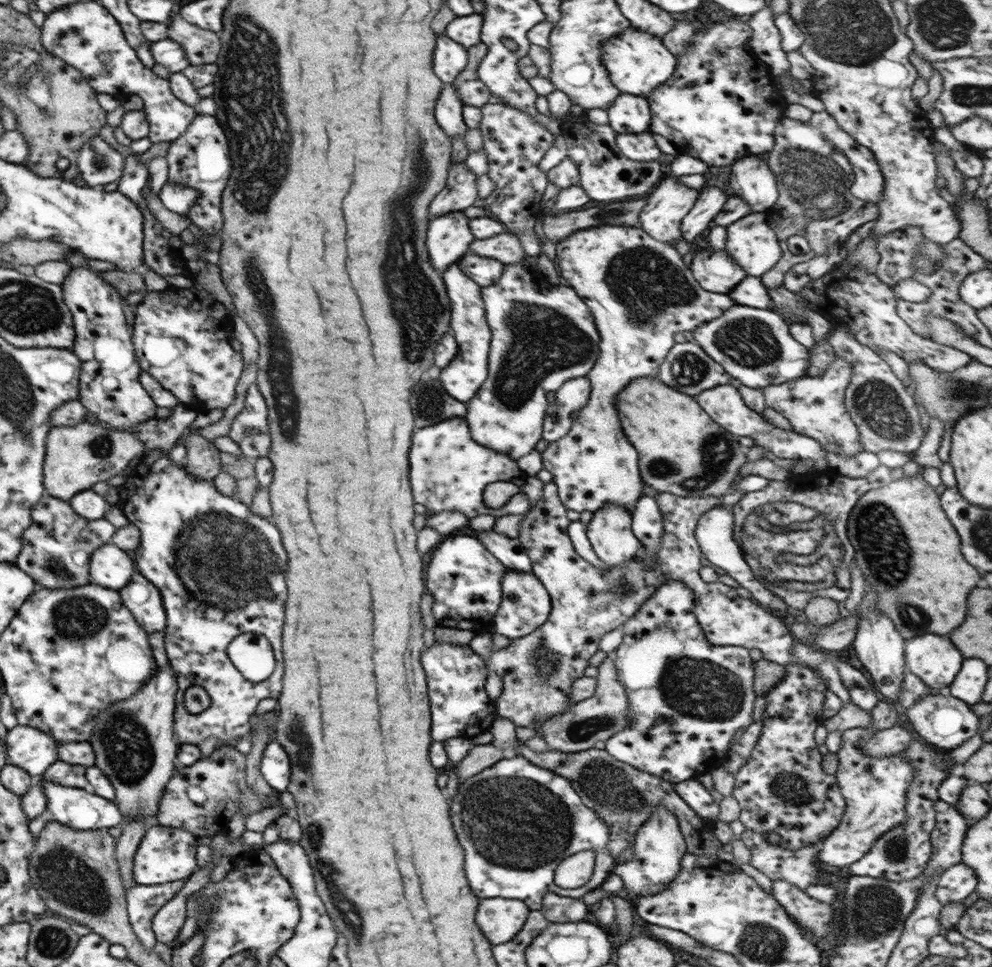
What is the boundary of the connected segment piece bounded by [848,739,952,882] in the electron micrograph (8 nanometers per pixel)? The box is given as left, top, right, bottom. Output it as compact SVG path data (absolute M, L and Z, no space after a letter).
M913 739L906 749L899 753L909 760L909 766L913 766L914 770L913 780L905 793L906 820L899 827L881 835L859 860L848 865L849 874L853 876L901 882L915 878L928 865L931 854L929 834L935 828L935 811L932 806L938 799L937 787L942 780L945 780L945 772L950 770L952 765L942 750L916 739Z

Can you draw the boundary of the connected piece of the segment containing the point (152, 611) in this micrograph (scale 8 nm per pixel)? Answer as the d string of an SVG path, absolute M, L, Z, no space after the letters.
M136 570L129 582L118 590L121 604L129 610L137 624L147 633L162 631L166 626L161 595Z

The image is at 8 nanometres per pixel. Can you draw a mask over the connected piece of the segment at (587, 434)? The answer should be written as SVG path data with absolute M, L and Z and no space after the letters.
M601 225L593 226L593 228L587 228L587 230L579 230L579 232L573 232L571 235L565 237L564 240L559 241L559 244L555 243L555 259L554 262L557 273L560 276L562 283L569 286L581 300L587 305L589 312L592 314L595 328L600 336L598 342L598 356L593 364L593 368L586 374L587 380L590 382L590 393L587 404L580 408L576 412L576 417L572 419L571 426L567 431L567 434L547 445L545 450L540 454L543 469L551 473L551 482L555 484L559 501L567 510L575 510L575 512L583 512L583 510L589 510L594 513L597 509L600 509L605 505L619 505L628 510L631 514L635 501L641 498L644 487L638 471L638 454L633 450L633 446L625 440L625 436L619 428L619 418L617 418L616 402L617 393L624 389L629 382L633 381L637 377L655 377L658 373L659 365L661 365L672 348L673 333L681 332L688 335L689 330L697 328L704 322L709 322L714 318L717 318L724 310L727 310L730 306L734 305L733 300L727 296L727 294L709 294L707 290L703 290L701 286L693 279L692 272L682 262L682 257L677 254L675 248L671 245L661 243L656 239L650 238L645 234L641 228L631 226L619 226L619 225Z

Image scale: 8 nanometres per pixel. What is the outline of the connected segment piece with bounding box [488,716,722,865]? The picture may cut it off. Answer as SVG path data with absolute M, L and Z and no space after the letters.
M498 716L488 731L492 737L490 745L510 754L515 747L518 747L519 756L528 762L569 781L573 790L579 795L580 801L589 807L604 822L605 826L608 826L609 842L607 842L606 848L608 848L614 865L620 864L620 854L634 844L637 826L641 826L642 822L644 823L646 818L650 817L656 806L662 806L677 819L679 831L685 840L686 852L706 856L709 860L717 859L717 850L722 848L722 845L711 832L700 832L707 820L695 814L693 809L689 808L680 796L677 796L674 791L674 783L661 780L661 778L619 762L619 760L613 759L605 749L593 747L569 753L548 748L547 751L533 752L516 739L514 729L515 726L507 718Z

